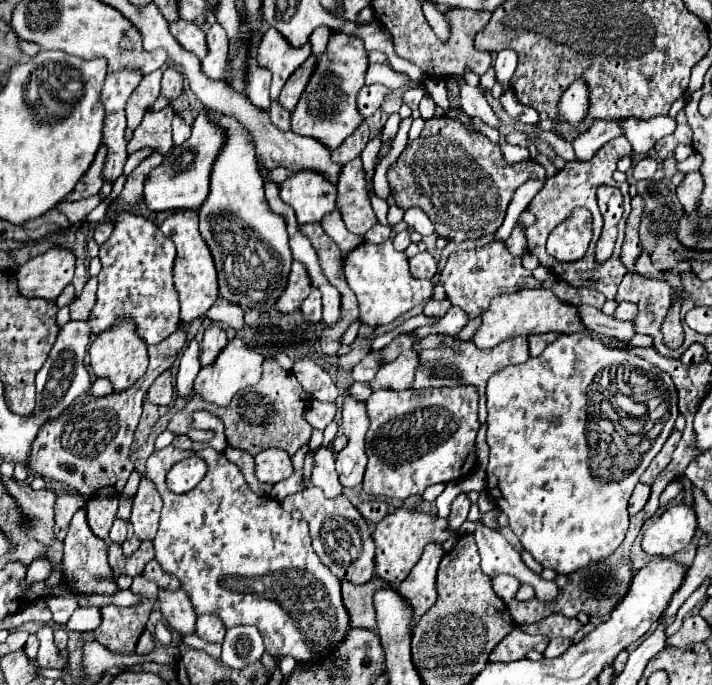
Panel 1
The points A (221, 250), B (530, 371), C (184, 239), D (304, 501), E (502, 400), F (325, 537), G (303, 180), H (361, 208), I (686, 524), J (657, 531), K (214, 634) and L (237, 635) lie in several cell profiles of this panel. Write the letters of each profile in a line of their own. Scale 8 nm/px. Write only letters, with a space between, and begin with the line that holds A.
A
B E
C
D F
G
H
I J
K
L

